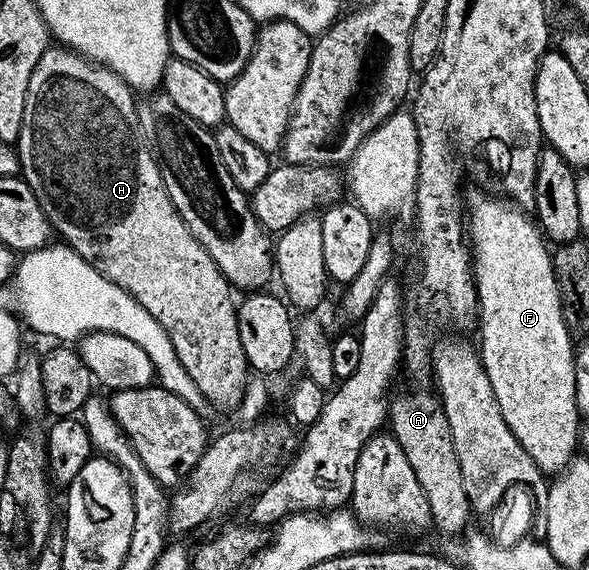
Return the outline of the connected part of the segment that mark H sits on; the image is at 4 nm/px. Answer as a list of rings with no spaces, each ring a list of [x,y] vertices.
[[[51,44],[47,46],[44,56],[40,56],[40,64],[36,64],[36,68],[32,68],[32,80],[28,84],[28,100],[24,100],[24,124],[20,124],[20,136],[16,143],[20,177],[23,182],[28,184],[28,188],[32,188],[40,208],[46,214],[46,219],[49,220],[57,237],[82,256],[92,268],[102,273],[113,284],[119,285],[125,292],[130,293],[160,323],[164,332],[168,332],[168,336],[172,340],[172,348],[176,352],[180,364],[186,375],[192,376],[193,382],[200,388],[203,399],[209,405],[211,402],[214,406],[237,408],[246,395],[248,367],[244,348],[240,344],[236,298],[230,295],[232,287],[223,278],[220,268],[212,260],[212,256],[208,256],[208,252],[198,243],[196,236],[192,236],[192,232],[176,212],[176,208],[168,196],[168,188],[164,188],[164,180],[160,176],[158,161],[154,159],[151,147],[140,137],[139,131],[136,129],[137,126],[136,94],[124,79],[116,76],[107,66],[91,62],[76,50],[68,50],[61,44]]]

